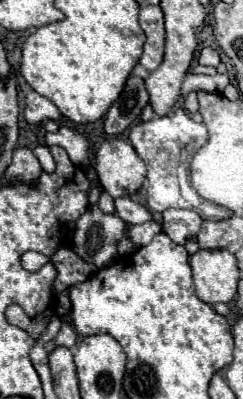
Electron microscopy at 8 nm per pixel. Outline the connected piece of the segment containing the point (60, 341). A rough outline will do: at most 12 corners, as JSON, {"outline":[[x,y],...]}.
{"outline":[[62,322],[58,336],[44,344],[46,352],[58,346],[74,348],[78,342],[70,322]]}

